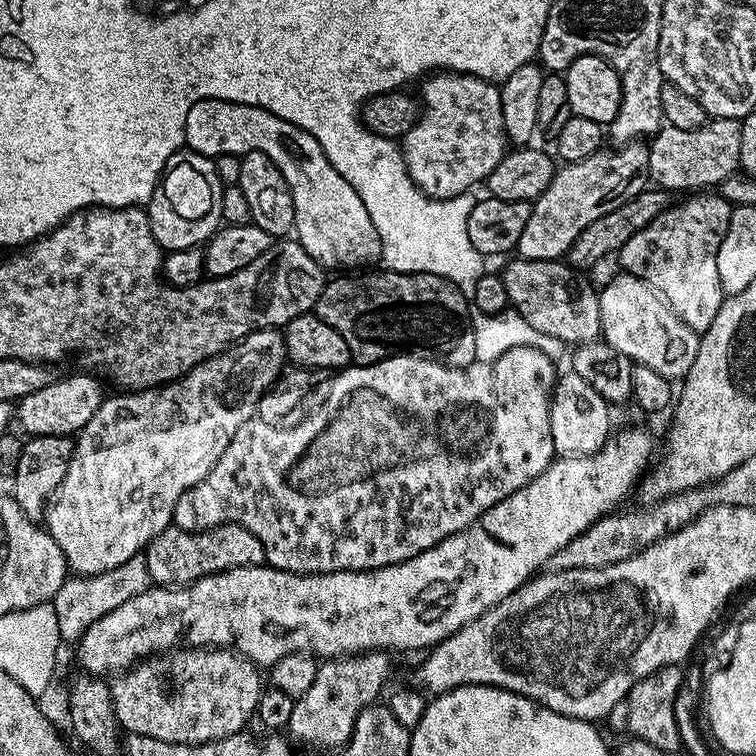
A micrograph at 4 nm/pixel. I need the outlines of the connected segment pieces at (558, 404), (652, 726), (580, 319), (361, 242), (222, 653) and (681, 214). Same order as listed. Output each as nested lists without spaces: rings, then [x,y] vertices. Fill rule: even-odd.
[[[568,370],[557,379],[556,387],[551,389],[548,402],[550,410],[550,438],[554,442],[557,457],[589,456],[608,443],[612,428],[612,416],[608,401],[593,390],[587,382]]]
[[[680,664],[662,666],[654,674],[642,678],[614,706],[612,713],[606,717],[607,723],[612,723],[616,732],[624,732],[625,737],[642,742],[650,742],[650,746],[658,746],[658,750],[666,750],[670,754],[681,751],[680,735],[678,726],[674,722],[674,698],[684,681],[685,669]]]
[[[563,259],[559,260],[521,260],[512,261],[502,269],[506,282],[506,294],[509,305],[542,334],[550,334],[550,338],[558,338],[566,346],[579,346],[595,341],[600,336],[600,297],[597,289],[591,288],[583,280],[581,273]]]
[[[203,99],[186,116],[185,147],[216,159],[220,155],[266,154],[286,178],[294,198],[295,235],[299,244],[326,270],[350,270],[352,266],[376,263],[382,258],[381,238],[357,191],[332,166],[313,135],[278,118],[265,108]]]
[[[181,646],[175,650],[161,652],[155,656],[149,656],[135,664],[131,668],[121,671],[115,677],[116,681],[111,681],[110,689],[112,692],[112,709],[116,712],[117,725],[125,733],[133,732],[139,736],[149,736],[150,738],[158,738],[162,742],[170,742],[171,744],[209,744],[211,740],[221,740],[227,736],[233,736],[235,732],[245,731],[248,719],[256,716],[256,707],[260,701],[260,693],[262,691],[262,683],[260,684],[261,669],[253,664],[251,660],[240,655],[235,650],[229,650],[224,646]]]
[[[692,194],[681,204],[665,208],[654,222],[647,224],[618,253],[625,273],[645,280],[667,300],[672,312],[697,334],[702,334],[714,322],[725,300],[722,282],[718,282],[718,246],[726,238],[733,205],[719,194]]]

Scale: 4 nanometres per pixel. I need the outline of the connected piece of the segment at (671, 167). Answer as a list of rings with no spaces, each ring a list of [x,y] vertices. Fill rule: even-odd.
[[[709,119],[694,130],[661,127],[648,144],[648,175],[651,183],[669,193],[692,194],[719,186],[740,168],[742,130],[739,120]]]

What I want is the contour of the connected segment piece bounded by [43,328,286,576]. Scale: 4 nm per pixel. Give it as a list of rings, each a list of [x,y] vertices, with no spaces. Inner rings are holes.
[[[259,328],[171,384],[128,390],[120,394],[124,396],[109,395],[98,414],[75,437],[66,478],[62,478],[44,509],[46,531],[58,542],[69,569],[77,576],[98,575],[141,555],[148,543],[172,524],[178,498],[214,470],[214,462],[222,458],[230,438],[238,434],[238,426],[256,416],[258,402],[285,368],[283,331]]]

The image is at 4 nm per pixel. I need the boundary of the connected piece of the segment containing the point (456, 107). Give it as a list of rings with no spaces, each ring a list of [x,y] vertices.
[[[443,70],[429,75],[420,86],[422,111],[415,126],[402,137],[404,161],[410,178],[427,196],[449,200],[475,189],[475,184],[483,185],[490,170],[504,157],[506,137],[500,89],[477,76]]]

